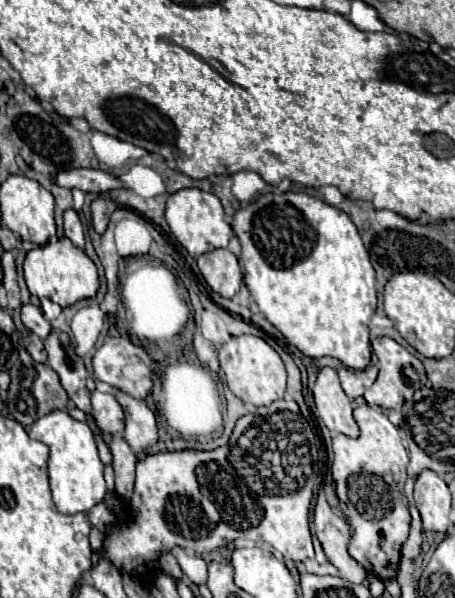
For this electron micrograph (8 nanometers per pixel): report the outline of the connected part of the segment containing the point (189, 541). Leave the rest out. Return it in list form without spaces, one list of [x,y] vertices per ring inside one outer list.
[[[278,400],[242,416],[236,422],[230,442],[222,448],[210,452],[182,450],[146,456],[136,464],[136,486],[130,498],[130,506],[134,510],[132,520],[126,526],[116,526],[106,536],[104,558],[108,558],[108,562],[126,574],[140,564],[156,562],[160,554],[170,552],[174,546],[204,554],[218,550],[238,538],[266,542],[292,562],[314,558],[308,516],[316,486],[316,462],[318,450],[314,444],[314,432],[310,430],[294,400]]]

